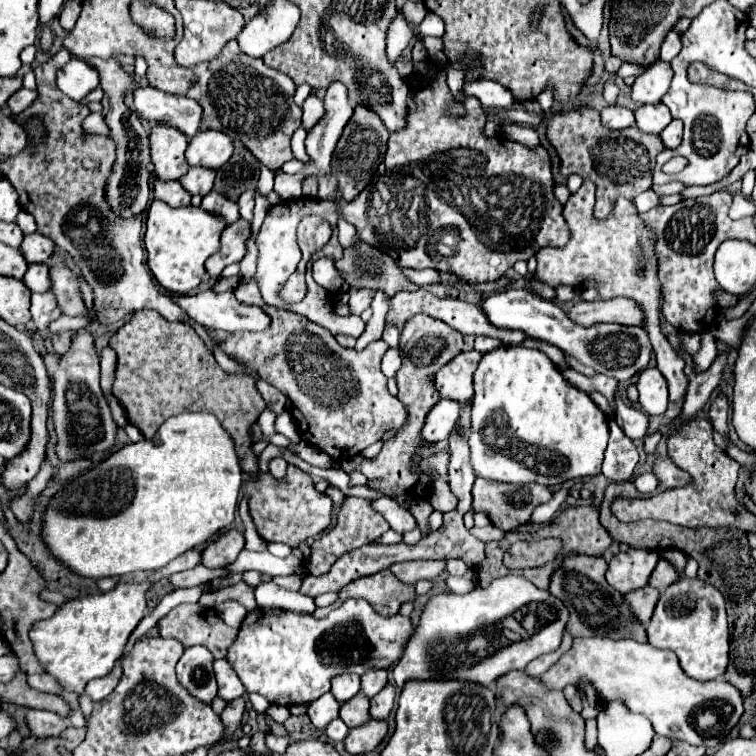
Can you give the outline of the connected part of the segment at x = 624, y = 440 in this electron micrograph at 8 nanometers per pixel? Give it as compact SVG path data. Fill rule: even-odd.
M610 420L610 442L602 464L602 474L614 482L630 480L638 461L639 454L633 441L620 430L614 420Z

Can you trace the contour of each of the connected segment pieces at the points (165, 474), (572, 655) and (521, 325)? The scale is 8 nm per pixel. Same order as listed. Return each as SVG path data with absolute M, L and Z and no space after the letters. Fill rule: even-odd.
M182 412L168 418L150 440L126 444L90 472L66 484L52 496L44 514L44 542L70 570L86 578L124 576L136 570L158 570L182 552L208 542L232 524L242 468L232 436L210 412Z
M574 638L572 650L540 678L548 688L558 690L566 684L576 684L578 678L586 678L596 686L602 702L622 698L632 712L644 714L652 722L658 736L684 740L694 746L702 744L706 748L716 748L744 714L742 694L730 682L696 682L680 670L672 650L658 650L648 642L640 644L628 638Z
M510 288L506 292L498 292L488 296L480 308L488 314L488 320L498 328L514 328L524 330L530 338L538 338L562 348L566 354L572 354L586 366L592 366L596 372L612 376L620 382L632 378L648 366L652 344L648 342L648 334L644 328L622 326L622 324L602 324L596 326L576 326L568 318L568 314L552 300L544 300L528 288Z

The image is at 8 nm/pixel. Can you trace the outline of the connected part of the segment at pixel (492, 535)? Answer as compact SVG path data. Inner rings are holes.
M488 524L486 528L476 528L476 526L474 526L470 532L472 532L478 540L480 540L480 538L486 538L484 542L492 542L492 540L504 538L504 532L502 532L500 528L496 528L496 526L492 526L492 524Z

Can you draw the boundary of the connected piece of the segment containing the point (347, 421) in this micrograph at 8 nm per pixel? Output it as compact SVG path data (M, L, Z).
M254 278L240 284L234 294L240 302L266 310L272 318L272 326L266 332L234 332L222 342L222 348L236 360L256 368L260 378L286 396L286 410L296 420L304 442L326 452L336 462L342 462L360 454L386 432L402 430L408 420L408 410L404 410L404 404L386 388L386 378L380 370L380 360L388 350L384 340L370 342L362 352L340 348L338 342L332 342L336 340L334 334L320 324L312 324L308 318L300 318L300 314L290 310L278 310L274 306L268 310Z

